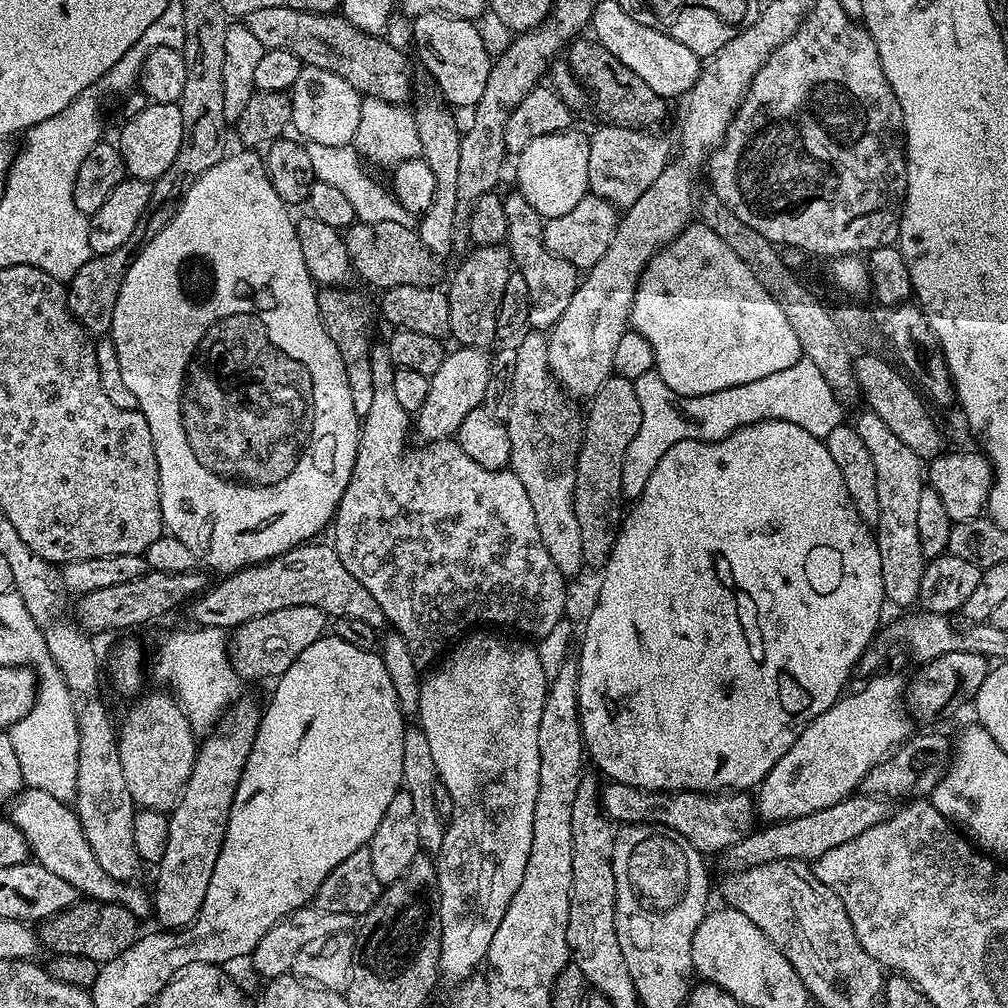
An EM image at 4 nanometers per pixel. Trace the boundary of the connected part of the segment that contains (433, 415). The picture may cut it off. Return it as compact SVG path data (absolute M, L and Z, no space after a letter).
M456 346L445 355L442 366L438 366L438 370L430 377L430 394L426 394L426 402L422 406L420 412L414 416L414 432L421 436L421 441L431 442L433 440L447 440L455 437L465 421L466 416L475 408L481 407L484 403L484 395L486 394L486 384L490 382L490 374L492 373L492 361L489 353L482 348L465 348Z

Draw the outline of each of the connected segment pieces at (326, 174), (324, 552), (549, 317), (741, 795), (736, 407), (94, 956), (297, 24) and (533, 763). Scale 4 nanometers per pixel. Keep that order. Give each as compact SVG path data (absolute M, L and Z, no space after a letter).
M317 144L307 145L310 154L312 169L316 175L316 180L326 182L330 186L335 186L346 194L350 206L354 206L357 221L365 224L374 222L398 222L407 228L416 228L417 217L402 202L398 202L387 187L384 188L367 172L369 169L362 163L360 155L356 153L355 147L343 144L342 146L318 146Z
M309 542L299 544L273 560L263 564L251 564L239 572L225 575L216 585L209 587L203 594L191 601L192 624L202 628L235 630L240 624L250 622L250 618L262 618L274 610L288 610L290 606L314 606L322 610L325 616L335 618L358 618L366 626L380 630L386 621L374 594L362 586L338 558L331 543Z
M512 190L504 196L506 206L506 226L508 238L506 247L512 256L515 271L526 278L526 290L530 290L530 314L528 328L532 330L550 330L562 318L566 306L570 306L570 298L574 298L574 290L578 283L578 269L566 258L558 258L558 254L550 254L544 245L545 218L534 210L523 194Z
M625 784L603 785L600 804L604 815L620 826L629 824L661 824L663 828L674 830L697 848L702 854L720 852L732 848L747 838L753 831L758 817L751 795L740 790L727 794L709 794L707 792L647 792Z
M803 358L787 370L758 378L758 382L730 386L730 390L718 390L698 397L674 394L655 370L642 374L642 378L634 383L642 406L642 426L638 426L638 434L634 434L634 442L630 442L622 466L622 486L624 496L628 498L640 496L642 490L646 490L646 482L650 482L650 474L654 474L654 466L658 466L662 454L683 440L714 442L763 420L794 422L794 426L802 426L802 430L826 438L830 430L845 419L845 405L834 398L834 390L830 390L818 366Z
M84 898L73 904L71 908L58 913L57 916L52 916L49 920L43 921L39 925L38 935L41 945L45 949L49 948L49 953L57 956L90 958L95 964L101 965L110 962L110 958L118 958L118 954L122 954L122 950L126 950L137 940L136 924L138 924L138 918L130 914L121 904L102 904Z
M269 6L267 10L254 10L254 14L243 17L242 22L254 33L254 38L262 42L265 50L269 48L290 50L300 59L301 65L330 70L330 74L338 74L338 78L346 78L346 82L350 82L350 86L354 86L354 90L359 92L361 97L373 96L382 98L386 102L404 104L407 96L409 95L409 99L413 95L412 72L408 69L407 58L394 45L387 44L383 35L371 36L358 30L358 26L351 24L342 14L331 12L310 14L287 6Z
M476 630L465 635L439 661L438 667L432 670L437 670L437 672L432 672L429 676L427 673L420 681L418 725L425 732L426 738L429 739L431 757L434 758L434 766L437 767L439 783L442 785L443 791L445 788L448 791L449 798L452 799L452 821L450 819L447 821L442 846L435 857L438 890L440 891L440 921L442 922L440 975L445 981L448 979L452 980L451 982L465 980L479 969L476 968L479 964L485 963L488 955L488 944L494 938L495 932L498 931L498 926L502 926L502 914L506 914L506 906L510 906L510 898L514 898L514 890L518 890L518 886L522 886L522 874L526 874L526 862L530 858L530 846L534 834L534 802L538 798L538 766L540 765L538 758L538 722L542 722L542 706L546 702L550 683L545 671L542 670L541 659L538 658L536 649L531 643L525 642L523 639L520 639L521 641L503 640L500 636L483 636L480 632L483 631Z

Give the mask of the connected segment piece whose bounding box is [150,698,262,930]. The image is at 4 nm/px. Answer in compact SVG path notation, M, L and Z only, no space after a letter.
M241 698L225 712L215 729L199 741L190 778L168 816L166 854L162 854L155 869L156 893L153 891L150 899L161 929L187 928L196 921L198 910L202 910L202 898L206 898L206 886L210 886L210 874L214 874L214 862L218 862L222 850L234 790L238 790L246 758L250 758L258 734L261 711L259 703Z

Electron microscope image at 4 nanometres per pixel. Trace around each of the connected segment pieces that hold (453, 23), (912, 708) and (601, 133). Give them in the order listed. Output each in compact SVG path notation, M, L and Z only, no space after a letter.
M427 12L415 17L412 24L412 44L421 64L432 75L431 83L453 109L475 108L482 90L486 90L486 78L490 78L493 57L488 56L484 36L471 20L454 18L441 12Z
M947 652L933 660L923 661L919 665L913 680L906 684L906 703L908 715L913 721L921 720L924 726L928 726L931 720L939 718L943 712L956 708L964 699L974 698L986 682L990 671L989 657L973 652Z
M604 126L588 136L590 166L588 167L588 190L591 195L602 198L623 210L630 207L650 186L654 178L662 174L670 159L668 144L652 130Z

